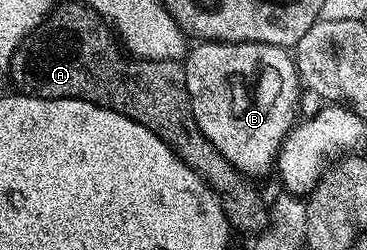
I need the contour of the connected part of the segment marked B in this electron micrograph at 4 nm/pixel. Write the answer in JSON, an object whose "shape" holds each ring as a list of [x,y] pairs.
{"shape":[[[197,42],[188,49],[183,63],[187,94],[201,135],[207,137],[211,146],[215,146],[215,150],[219,150],[219,154],[223,154],[223,158],[227,158],[227,162],[231,162],[231,166],[238,168],[246,178],[265,176],[272,168],[274,171],[285,139],[298,119],[297,103],[303,93],[294,57],[286,49],[276,48],[273,44]]]}

